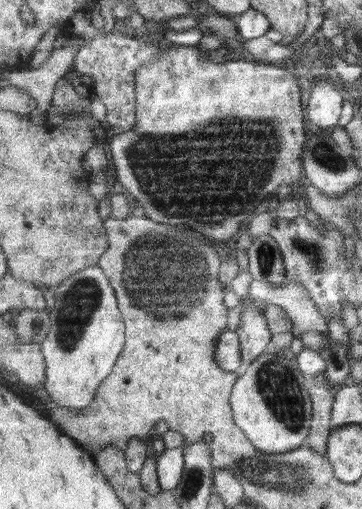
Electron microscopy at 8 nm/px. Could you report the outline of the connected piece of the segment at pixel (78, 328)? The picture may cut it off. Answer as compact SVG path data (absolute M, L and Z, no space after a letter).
M101 266L67 277L55 291L56 303L48 310L51 327L41 344L47 365L45 389L51 401L78 410L91 407L103 381L111 375L127 342L127 326L109 277Z

